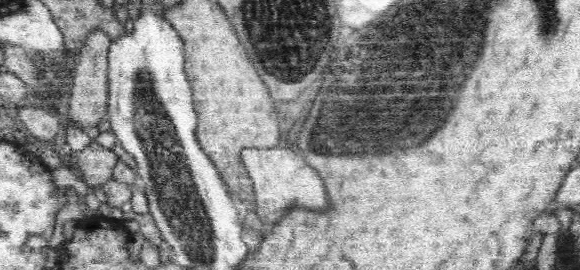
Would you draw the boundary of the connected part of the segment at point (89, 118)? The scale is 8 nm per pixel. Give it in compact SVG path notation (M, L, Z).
M91 30L76 56L73 86L69 96L69 121L85 132L97 127L108 110L108 50L111 43L111 39L102 30Z

